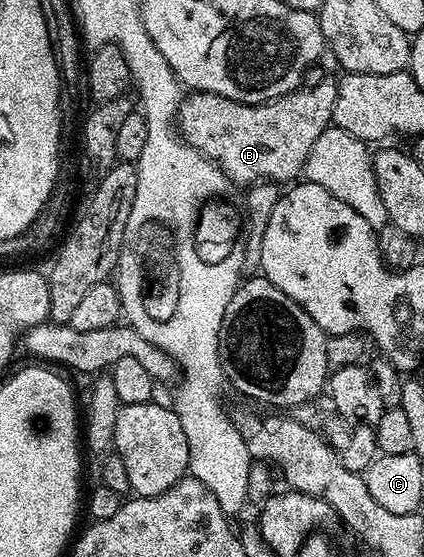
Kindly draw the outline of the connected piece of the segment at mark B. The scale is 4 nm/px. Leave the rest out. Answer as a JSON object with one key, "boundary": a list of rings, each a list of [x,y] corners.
{"boundary":[[[327,78],[319,86],[300,86],[294,92],[263,104],[242,104],[217,94],[192,91],[182,97],[177,117],[177,132],[187,143],[198,144],[211,153],[214,161],[222,160],[224,168],[236,178],[237,186],[252,186],[260,182],[294,181],[302,173],[313,144],[323,131],[332,127],[333,106],[337,102],[337,83]]]}

